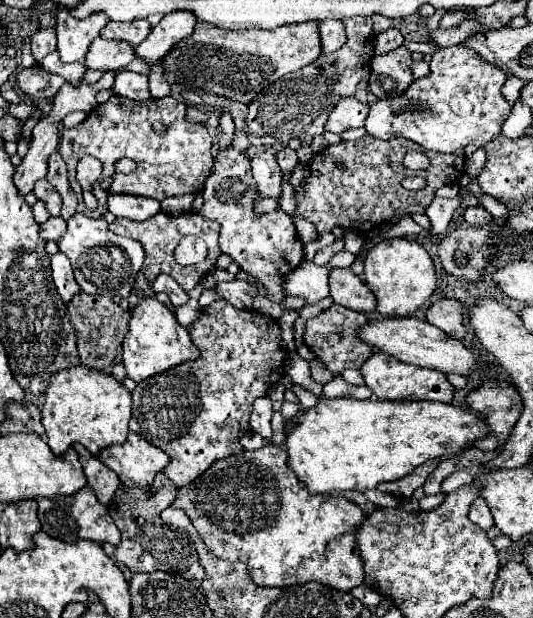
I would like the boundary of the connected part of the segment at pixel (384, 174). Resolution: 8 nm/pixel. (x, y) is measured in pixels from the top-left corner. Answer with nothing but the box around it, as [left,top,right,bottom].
[297,136,461,234]

